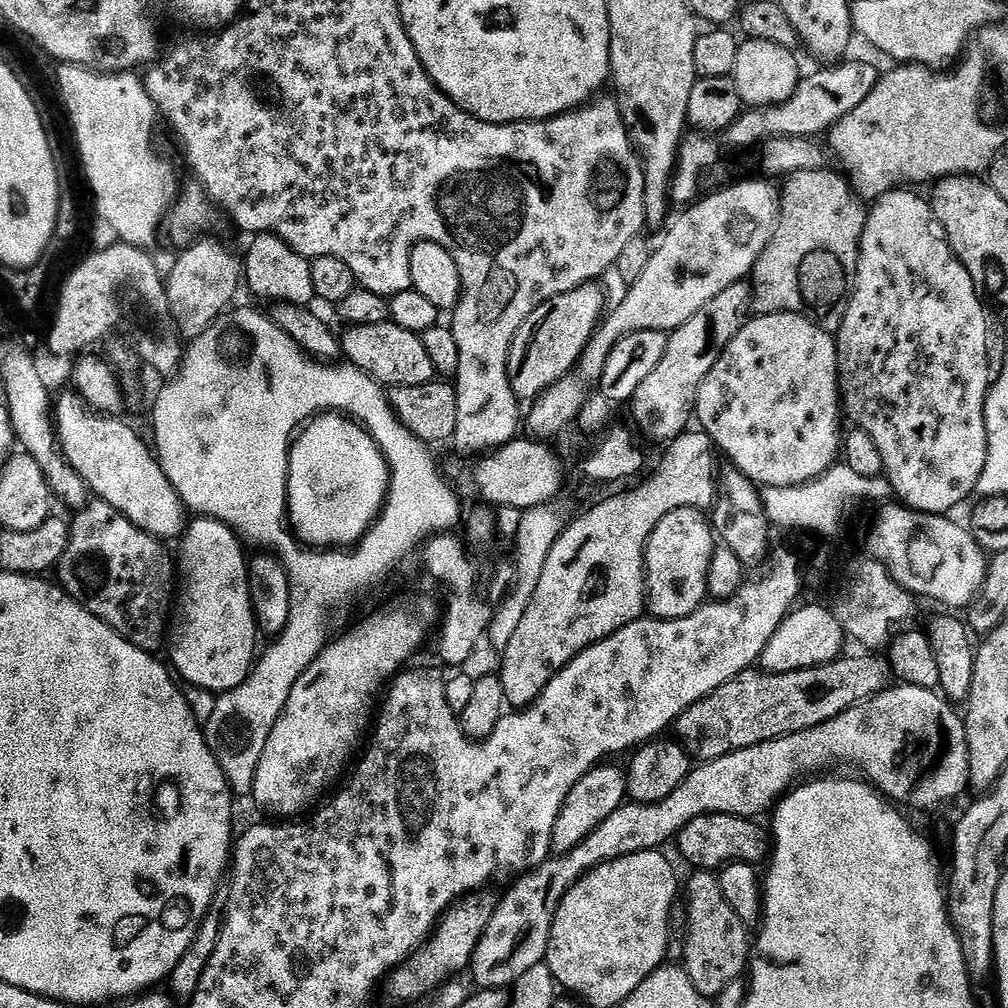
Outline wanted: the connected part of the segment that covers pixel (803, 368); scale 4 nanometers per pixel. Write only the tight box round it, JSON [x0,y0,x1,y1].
[695,312,842,488]

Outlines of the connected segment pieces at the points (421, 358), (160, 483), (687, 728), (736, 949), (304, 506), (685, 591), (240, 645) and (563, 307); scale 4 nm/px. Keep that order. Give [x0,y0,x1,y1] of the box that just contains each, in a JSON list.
[[342,322,437,388],[54,390,185,542],[674,655,892,762],[682,870,750,998],[286,414,390,550],[646,506,718,620],[170,518,258,694],[508,282,605,402]]

